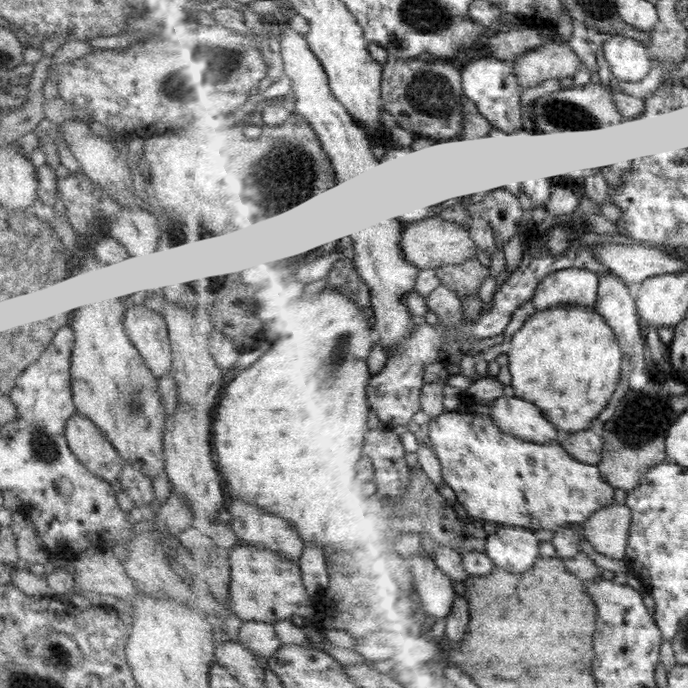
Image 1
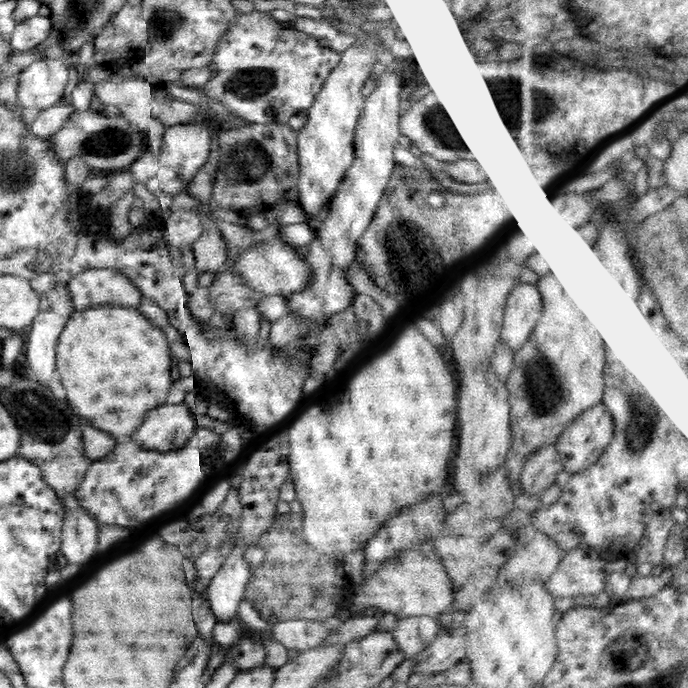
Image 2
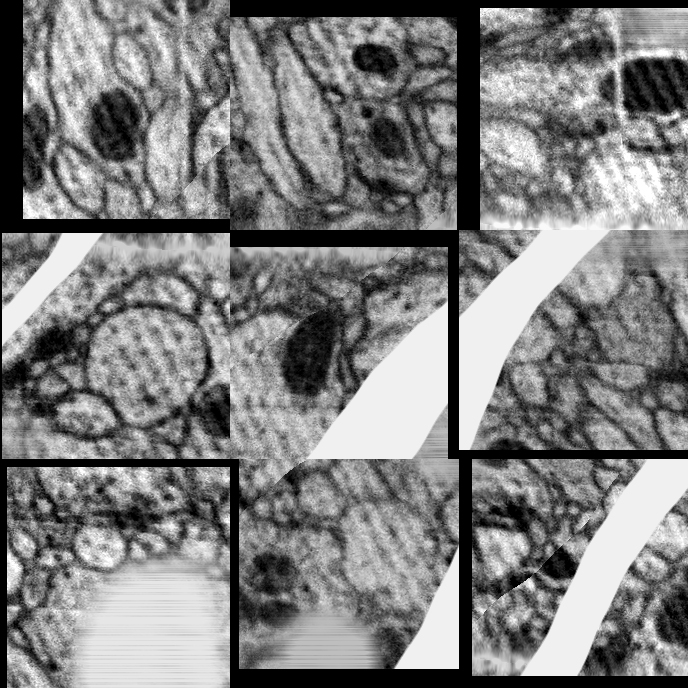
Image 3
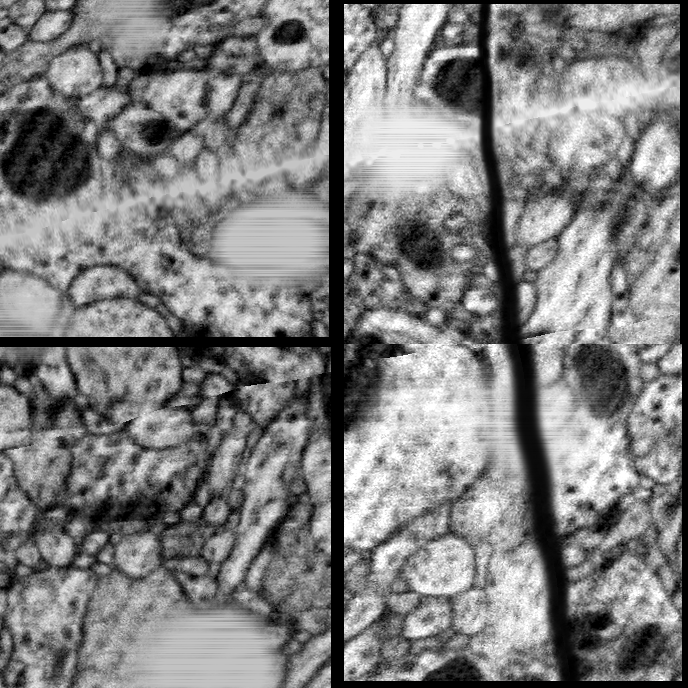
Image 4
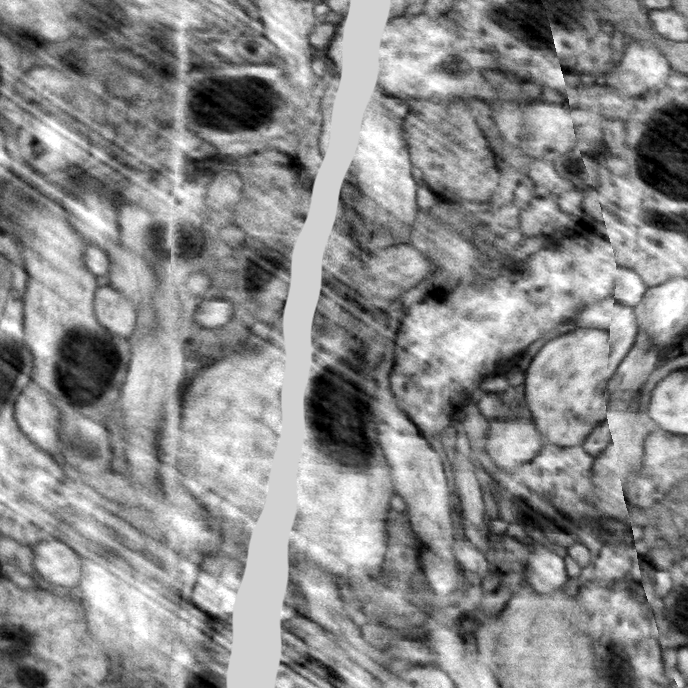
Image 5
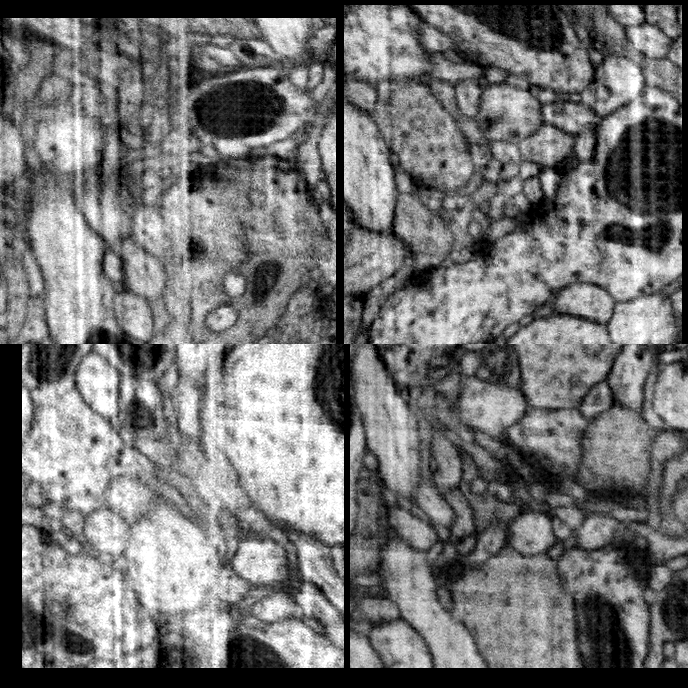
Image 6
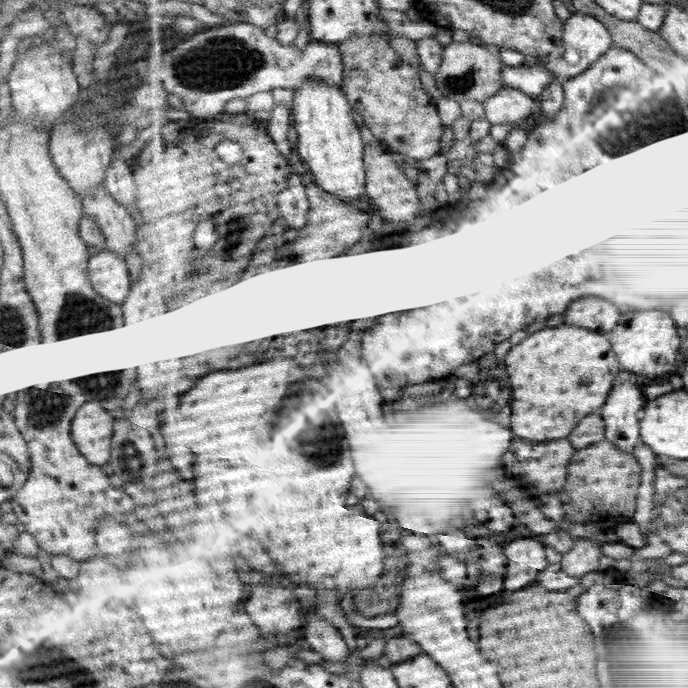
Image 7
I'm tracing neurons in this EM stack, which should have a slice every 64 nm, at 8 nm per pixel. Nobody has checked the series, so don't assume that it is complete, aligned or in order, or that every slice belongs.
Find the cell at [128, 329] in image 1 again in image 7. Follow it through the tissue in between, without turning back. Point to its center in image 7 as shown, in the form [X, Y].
[108, 274]

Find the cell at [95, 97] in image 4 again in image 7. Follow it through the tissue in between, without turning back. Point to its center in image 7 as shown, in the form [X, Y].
[532, 79]

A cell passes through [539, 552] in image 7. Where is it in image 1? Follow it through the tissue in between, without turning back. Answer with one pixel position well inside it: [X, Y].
[513, 549]

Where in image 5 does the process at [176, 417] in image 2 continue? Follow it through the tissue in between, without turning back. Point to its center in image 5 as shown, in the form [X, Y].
[509, 444]

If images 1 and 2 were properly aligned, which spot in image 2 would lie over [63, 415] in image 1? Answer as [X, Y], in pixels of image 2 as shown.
[613, 410]

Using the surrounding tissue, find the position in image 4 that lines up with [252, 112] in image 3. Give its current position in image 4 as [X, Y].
[410, 98]

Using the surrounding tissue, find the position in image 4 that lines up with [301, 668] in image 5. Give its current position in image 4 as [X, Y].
[409, 643]

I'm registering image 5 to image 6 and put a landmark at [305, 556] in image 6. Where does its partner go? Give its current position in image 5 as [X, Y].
[311, 597]

